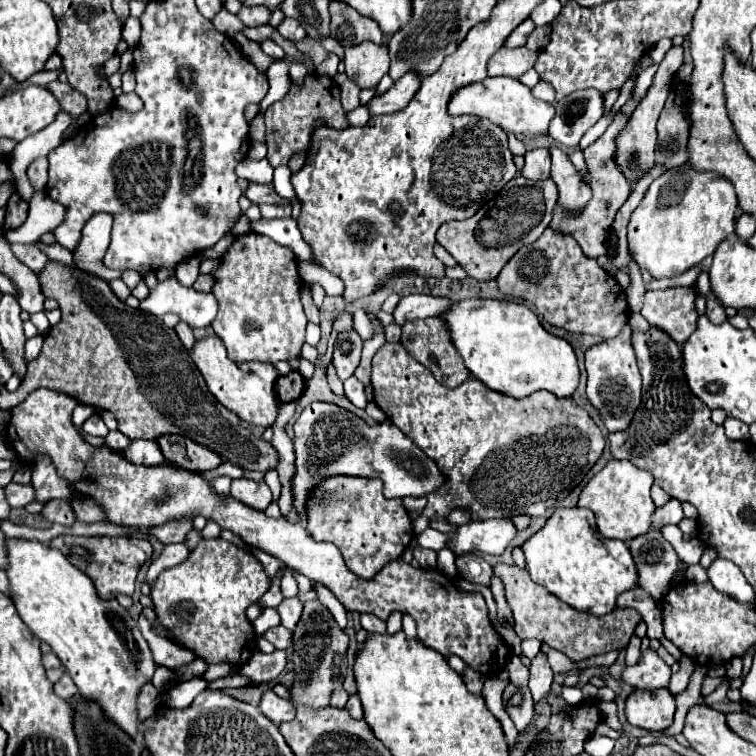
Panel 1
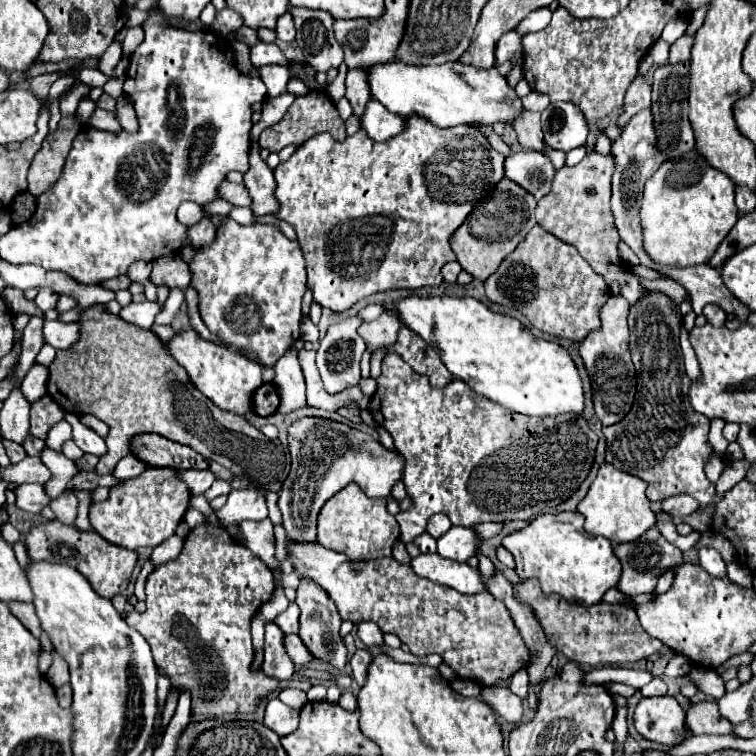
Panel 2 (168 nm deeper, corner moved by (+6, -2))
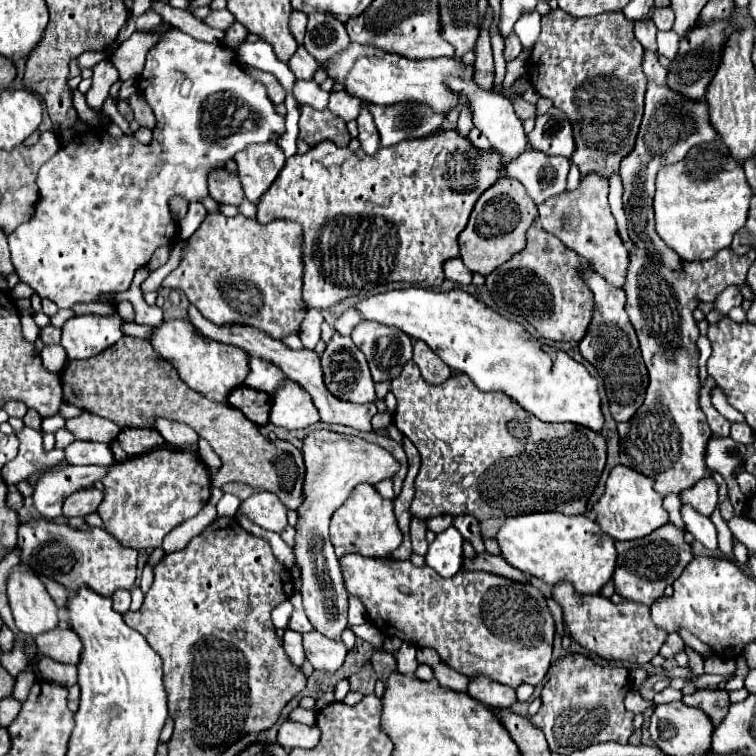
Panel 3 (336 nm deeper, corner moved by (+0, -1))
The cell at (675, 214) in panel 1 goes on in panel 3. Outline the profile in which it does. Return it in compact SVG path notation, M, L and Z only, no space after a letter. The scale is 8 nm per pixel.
M719 138L695 146L681 162L663 166L655 186L653 210L657 234L687 262L707 260L719 250L729 248L733 234L745 226L749 200L753 196L741 162L727 152Z

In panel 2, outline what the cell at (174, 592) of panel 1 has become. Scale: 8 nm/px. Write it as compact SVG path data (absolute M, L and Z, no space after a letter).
M203 523L191 529L191 533L185 537L185 547L175 561L155 567L155 571L147 577L147 611L131 611L125 615L125 621L145 637L159 671L169 675L171 685L179 687L181 691L191 691L191 711L195 715L221 715L235 711L249 713L255 709L261 697L275 691L279 685L277 679L267 677L263 671L251 671L251 617L265 601L271 599L271 593L271 569L255 553L239 545L225 527Z

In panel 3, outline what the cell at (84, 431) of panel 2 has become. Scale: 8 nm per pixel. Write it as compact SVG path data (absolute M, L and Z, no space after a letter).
M71 442L65 448L65 462L67 464L95 464L95 466L109 466L115 462L109 444L101 442Z

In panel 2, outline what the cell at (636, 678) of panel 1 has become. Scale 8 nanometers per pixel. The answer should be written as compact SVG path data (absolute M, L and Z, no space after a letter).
M653 677L651 683L647 683L645 687L639 689L643 697L653 697L653 695L667 695L667 685L663 683L661 677Z

